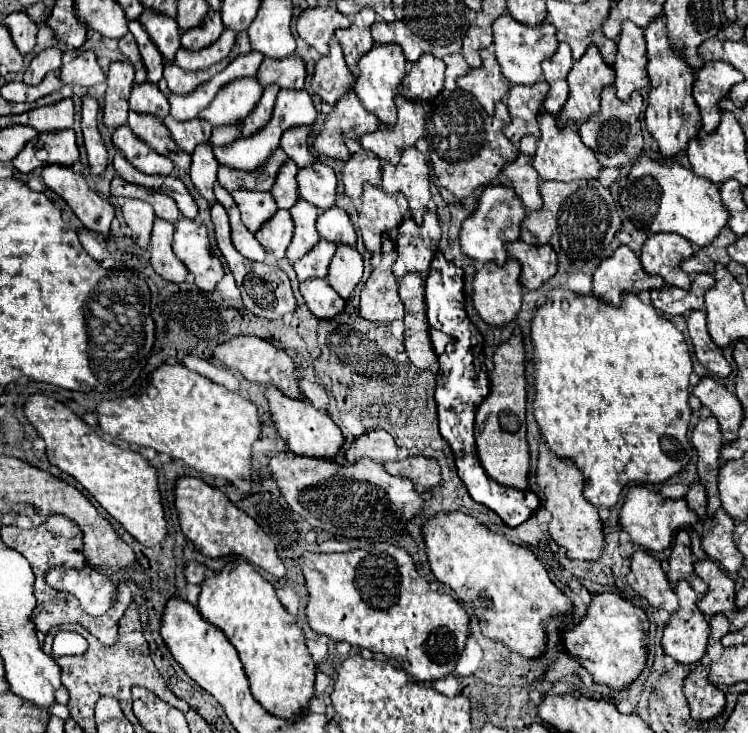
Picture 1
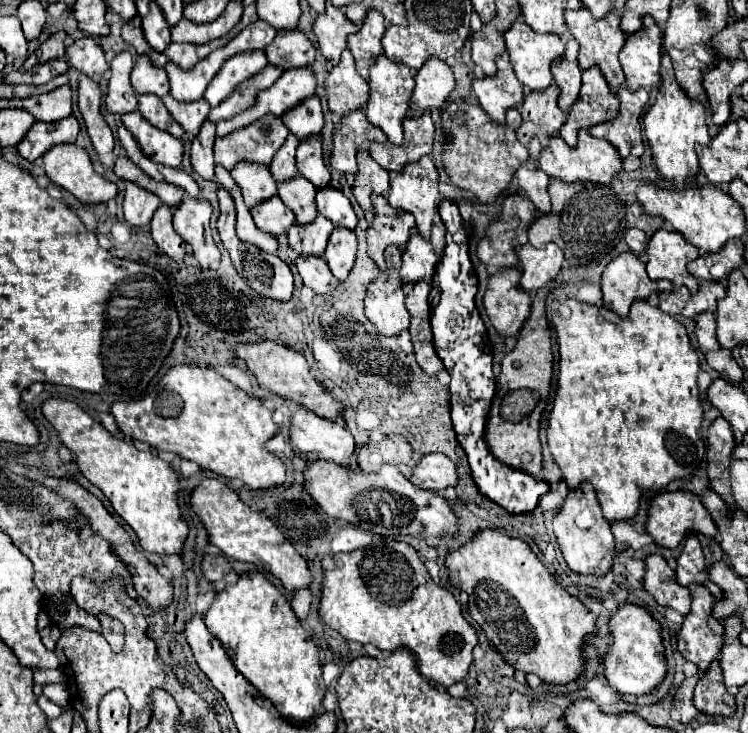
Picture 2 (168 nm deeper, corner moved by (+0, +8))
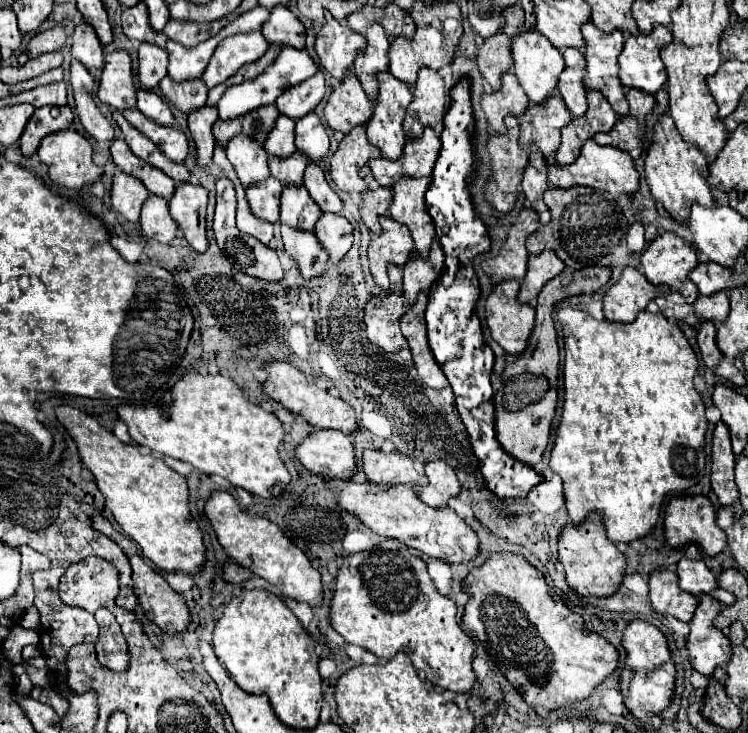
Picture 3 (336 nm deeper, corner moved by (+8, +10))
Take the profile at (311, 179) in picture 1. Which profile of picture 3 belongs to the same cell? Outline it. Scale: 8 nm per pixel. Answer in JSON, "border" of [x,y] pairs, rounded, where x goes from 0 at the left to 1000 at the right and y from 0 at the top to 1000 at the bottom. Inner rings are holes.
{"border":[[[421,154],[408,157],[394,171],[394,201],[402,206],[413,222],[429,220],[440,206],[440,187]]]}

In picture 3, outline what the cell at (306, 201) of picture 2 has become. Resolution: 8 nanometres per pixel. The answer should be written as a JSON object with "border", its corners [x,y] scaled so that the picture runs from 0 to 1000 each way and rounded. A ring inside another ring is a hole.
{"border":[[[392,209],[389,214],[373,217],[373,214],[360,214],[360,233],[368,244],[373,244],[378,252],[394,252],[397,258],[405,252],[402,241],[410,228],[410,217],[402,209]]]}

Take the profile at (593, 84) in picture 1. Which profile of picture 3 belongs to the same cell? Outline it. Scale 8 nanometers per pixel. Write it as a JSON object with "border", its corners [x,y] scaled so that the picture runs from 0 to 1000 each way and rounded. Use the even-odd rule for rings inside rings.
{"border":[[[785,121],[785,141],[785,154],[779,160],[766,160],[766,165],[750,176],[750,198],[742,211],[747,225],[766,222],[777,206],[777,198],[787,187],[801,179],[814,179],[825,165],[825,157],[809,138],[806,127]]]}

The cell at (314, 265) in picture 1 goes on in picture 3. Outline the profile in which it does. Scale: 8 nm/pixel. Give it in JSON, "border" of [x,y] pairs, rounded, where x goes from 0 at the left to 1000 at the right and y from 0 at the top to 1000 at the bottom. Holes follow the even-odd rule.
{"border":[[[408,255],[378,258],[378,266],[376,266],[376,304],[378,307],[386,307],[402,315],[418,315],[424,296],[429,296],[429,285],[424,285],[424,277],[413,269]]]}

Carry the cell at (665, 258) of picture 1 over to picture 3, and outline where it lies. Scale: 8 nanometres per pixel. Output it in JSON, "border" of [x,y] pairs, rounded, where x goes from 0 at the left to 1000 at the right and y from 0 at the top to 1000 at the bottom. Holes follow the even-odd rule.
{"border":[[[881,318],[857,348],[857,362],[865,383],[873,389],[894,389],[908,397],[918,413],[932,408],[932,392],[918,378],[918,372],[932,362],[932,345],[902,318]]]}

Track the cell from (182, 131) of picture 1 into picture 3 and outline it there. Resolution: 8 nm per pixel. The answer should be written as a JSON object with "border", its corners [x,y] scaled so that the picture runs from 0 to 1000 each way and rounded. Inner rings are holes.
{"border":[[[221,105],[213,113],[213,121],[215,121],[218,132],[223,135],[223,141],[234,143],[247,157],[253,157],[255,151],[271,146],[274,135],[277,135],[277,119],[274,119],[274,113],[269,108],[266,111],[234,113],[226,105]]]}

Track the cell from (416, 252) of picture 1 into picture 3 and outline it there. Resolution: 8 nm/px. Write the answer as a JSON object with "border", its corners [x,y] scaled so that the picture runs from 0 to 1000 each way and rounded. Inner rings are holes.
{"border":[[[582,329],[574,351],[560,351],[557,345],[552,345],[552,351],[547,351],[547,362],[539,362],[539,405],[547,413],[555,413],[557,400],[560,397],[571,397],[579,383],[584,383],[584,378],[590,375],[592,367],[592,340],[590,334]]]}

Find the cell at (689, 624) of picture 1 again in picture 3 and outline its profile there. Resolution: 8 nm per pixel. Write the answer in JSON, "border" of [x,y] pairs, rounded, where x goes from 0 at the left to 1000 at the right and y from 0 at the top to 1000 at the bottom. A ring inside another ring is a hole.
{"border":[[[937,814],[926,844],[921,847],[921,866],[918,866],[918,888],[926,913],[940,921],[951,921],[956,910],[964,910],[975,902],[977,880],[975,872],[953,853],[953,844],[964,834],[959,817]]]}

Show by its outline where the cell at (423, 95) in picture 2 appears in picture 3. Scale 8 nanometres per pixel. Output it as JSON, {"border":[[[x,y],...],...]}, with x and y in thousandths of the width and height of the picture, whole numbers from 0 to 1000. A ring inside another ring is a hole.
{"border":[[[563,94],[552,116],[552,138],[541,154],[539,176],[544,187],[560,187],[568,171],[579,171],[592,162],[595,113],[579,94]]]}

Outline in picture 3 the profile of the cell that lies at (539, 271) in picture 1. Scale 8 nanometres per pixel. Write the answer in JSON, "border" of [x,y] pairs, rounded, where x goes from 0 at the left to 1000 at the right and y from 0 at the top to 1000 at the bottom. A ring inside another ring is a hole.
{"border":[[[734,340],[721,348],[707,348],[705,375],[697,383],[697,394],[694,394],[694,411],[697,413],[715,413],[723,392],[734,381],[745,378],[753,367],[755,367],[755,359]]]}

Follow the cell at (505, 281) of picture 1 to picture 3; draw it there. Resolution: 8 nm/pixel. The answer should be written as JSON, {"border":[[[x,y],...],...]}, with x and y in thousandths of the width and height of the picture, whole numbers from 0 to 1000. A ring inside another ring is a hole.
{"border":[[[670,383],[648,411],[651,443],[659,462],[683,484],[702,476],[715,441],[715,422],[691,411],[694,383]]]}

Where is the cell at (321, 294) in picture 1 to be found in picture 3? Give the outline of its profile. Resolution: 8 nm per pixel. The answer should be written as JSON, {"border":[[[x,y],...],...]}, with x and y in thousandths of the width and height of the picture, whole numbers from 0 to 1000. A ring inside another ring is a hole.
{"border":[[[376,307],[378,321],[378,337],[381,342],[397,356],[397,367],[408,383],[418,378],[418,362],[424,356],[424,348],[437,348],[421,323],[418,315],[400,315],[389,312],[384,307]]]}

